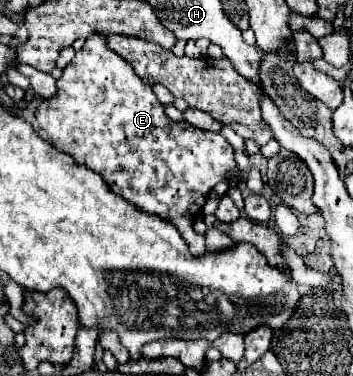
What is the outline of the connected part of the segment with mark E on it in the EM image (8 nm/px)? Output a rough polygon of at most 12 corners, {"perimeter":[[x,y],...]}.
{"perimeter":[[99,33],[39,105],[59,151],[115,195],[193,219],[235,165],[217,133],[171,121]]}

